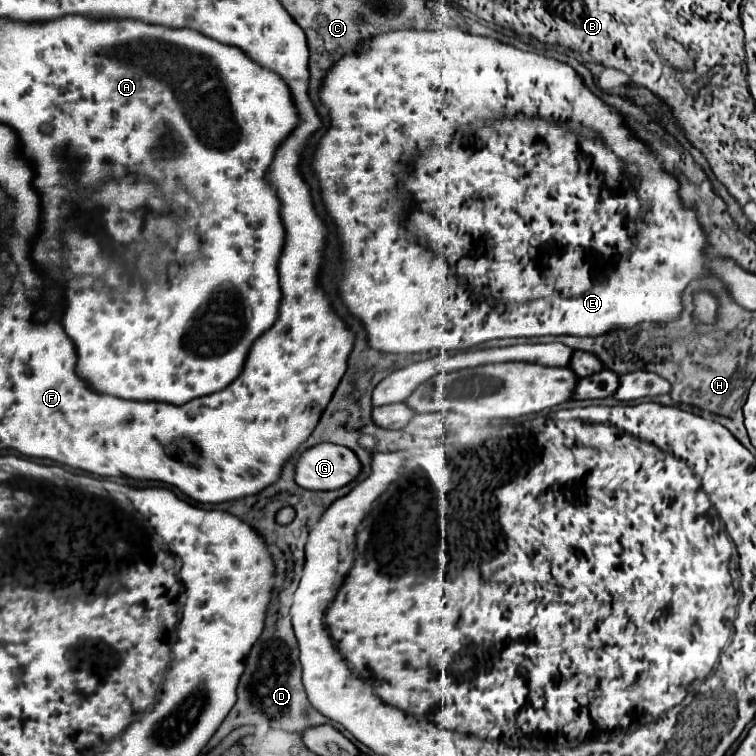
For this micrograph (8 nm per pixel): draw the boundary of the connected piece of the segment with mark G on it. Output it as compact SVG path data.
M338 444L308 448L296 462L296 484L308 490L336 490L350 484L360 472L358 456Z

